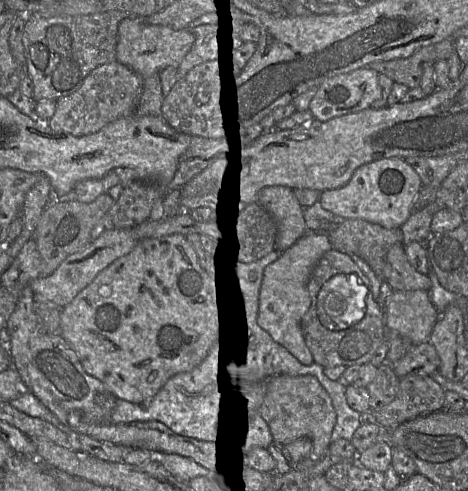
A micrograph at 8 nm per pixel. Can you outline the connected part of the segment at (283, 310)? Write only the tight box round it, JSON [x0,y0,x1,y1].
[260,232,332,364]

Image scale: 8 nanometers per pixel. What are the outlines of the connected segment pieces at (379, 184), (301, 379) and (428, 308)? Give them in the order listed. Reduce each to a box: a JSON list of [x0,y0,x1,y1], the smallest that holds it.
[[320,158,422,229],[259,374,336,458],[383,291,440,345]]

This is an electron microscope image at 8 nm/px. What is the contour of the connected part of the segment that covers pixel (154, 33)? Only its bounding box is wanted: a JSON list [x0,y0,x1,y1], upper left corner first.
[116,19,195,78]

